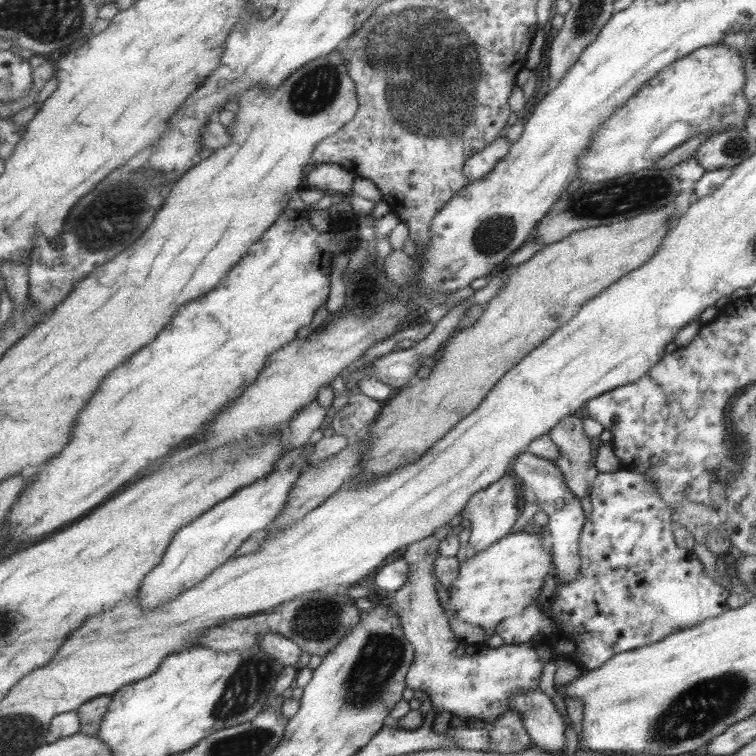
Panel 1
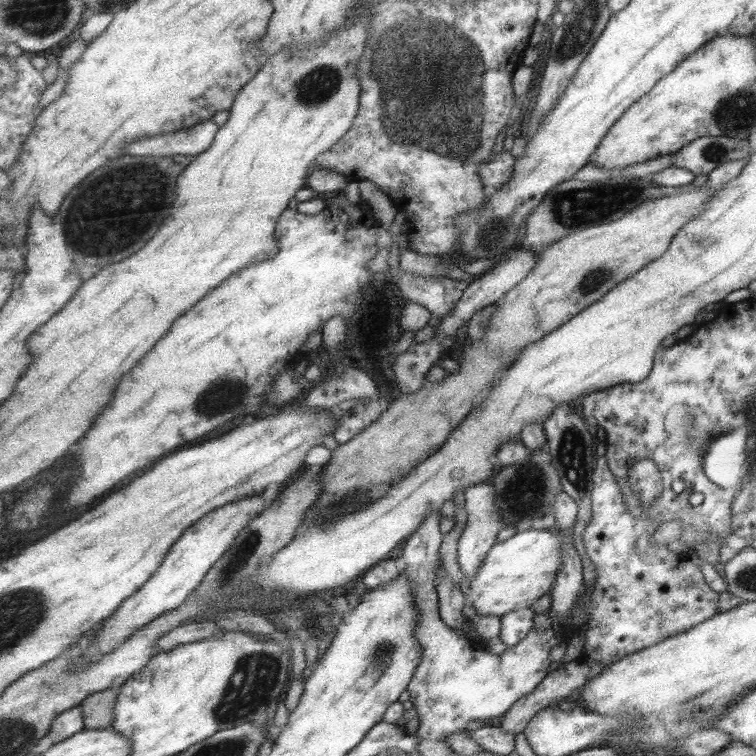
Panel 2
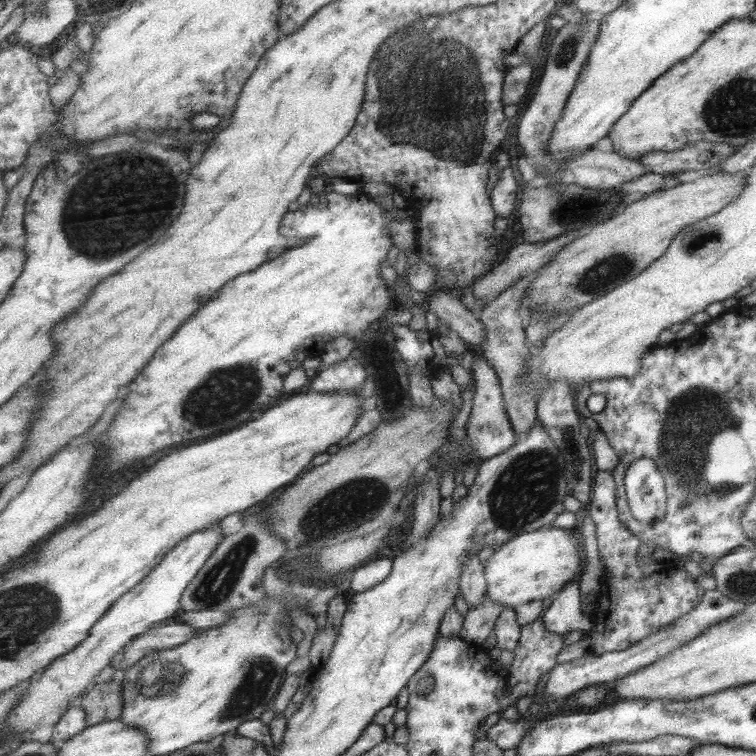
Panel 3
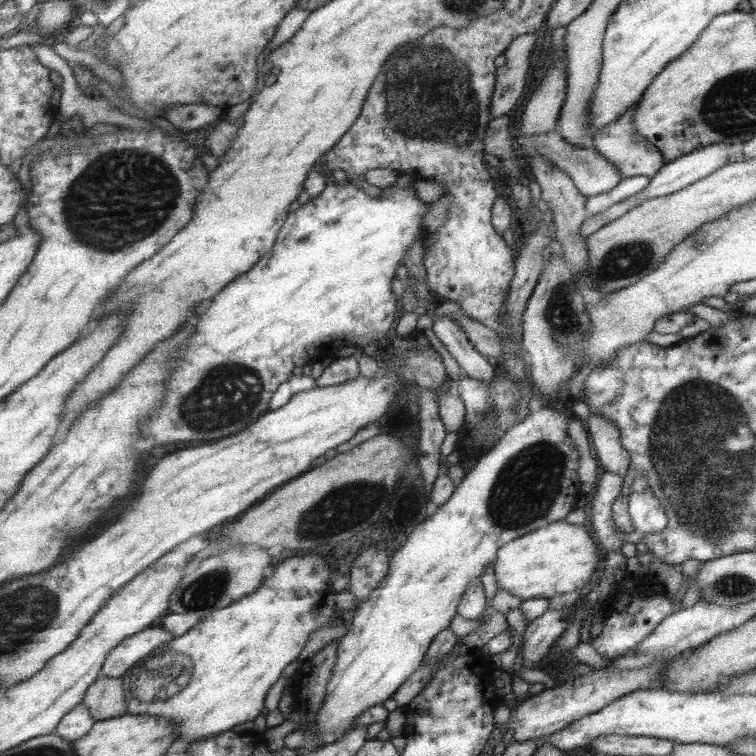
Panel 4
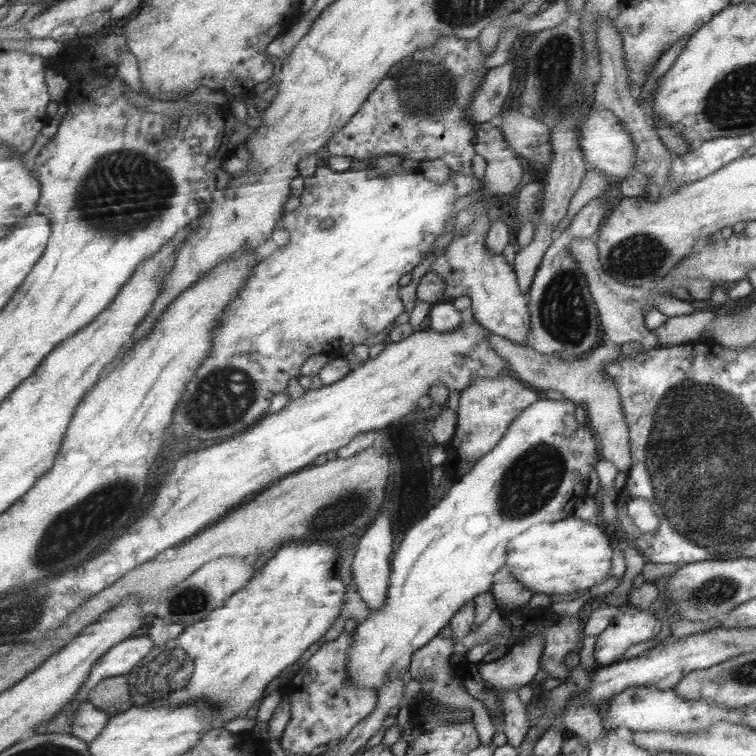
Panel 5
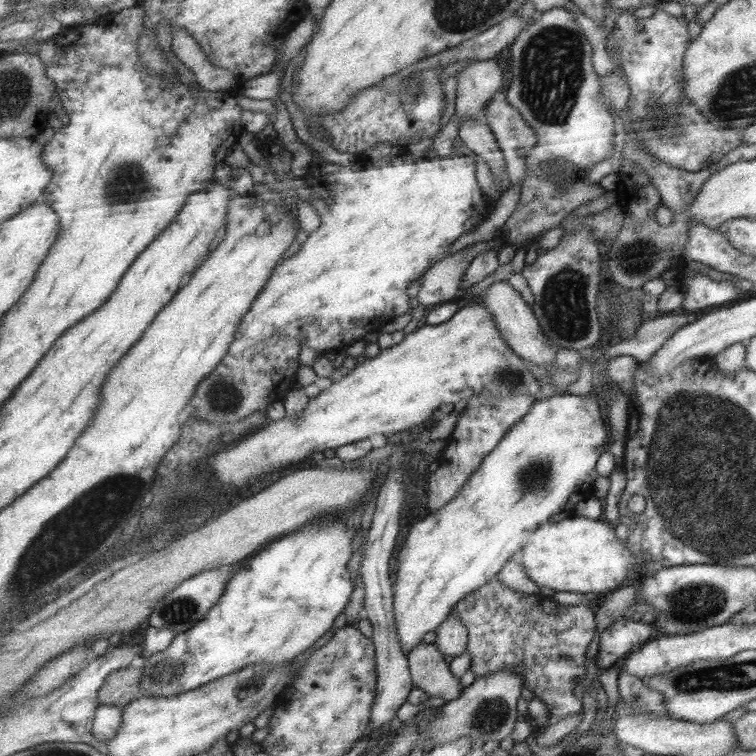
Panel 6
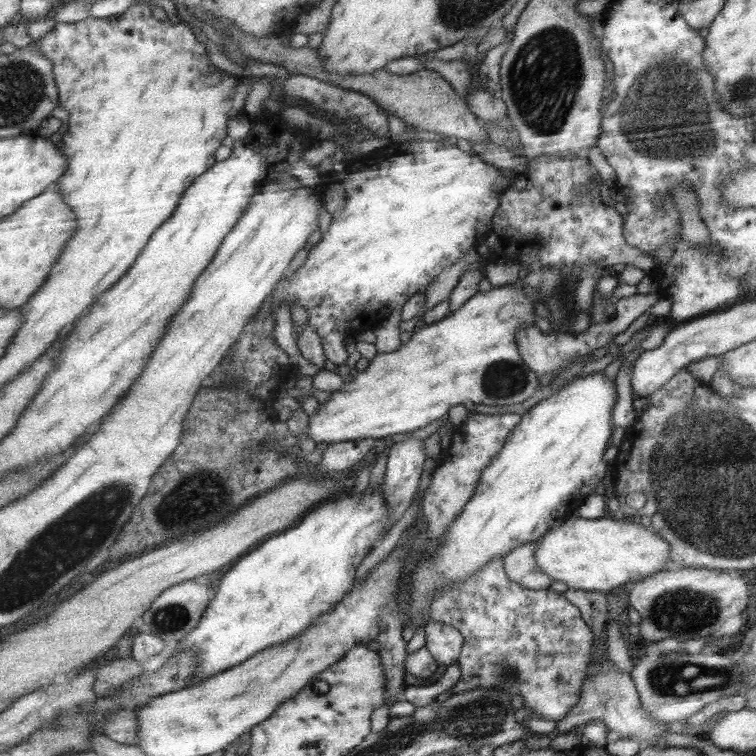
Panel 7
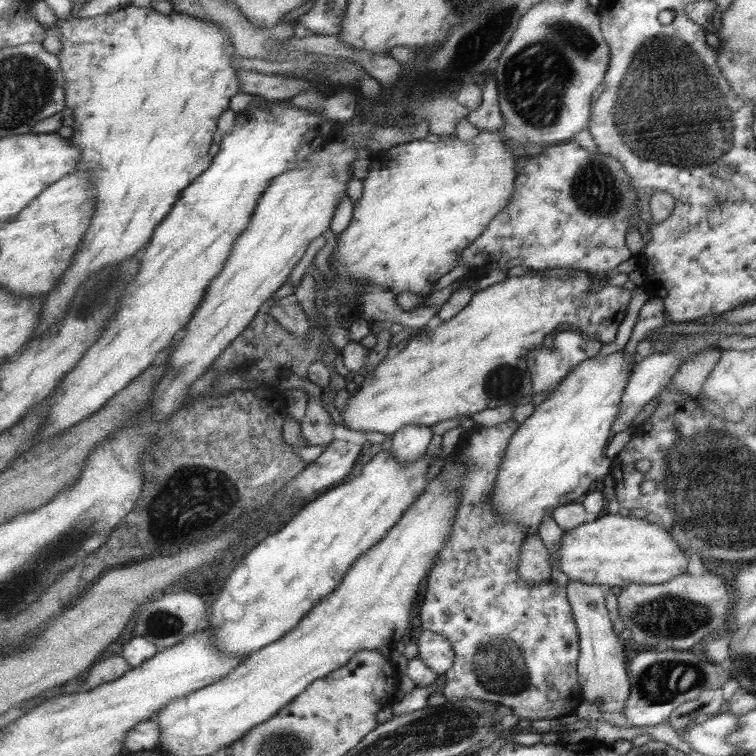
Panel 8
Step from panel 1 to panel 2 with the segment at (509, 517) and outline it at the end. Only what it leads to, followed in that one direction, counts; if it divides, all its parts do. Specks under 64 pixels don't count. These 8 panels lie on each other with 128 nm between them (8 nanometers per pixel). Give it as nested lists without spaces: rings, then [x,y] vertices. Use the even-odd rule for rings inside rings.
[[[471,484],[464,490],[466,511],[466,526],[462,529],[457,540],[456,561],[459,568],[465,574],[465,578],[471,582],[476,575],[479,565],[483,562],[488,550],[494,546],[496,535],[500,532],[501,523],[498,511],[495,509],[495,491],[491,485]]]

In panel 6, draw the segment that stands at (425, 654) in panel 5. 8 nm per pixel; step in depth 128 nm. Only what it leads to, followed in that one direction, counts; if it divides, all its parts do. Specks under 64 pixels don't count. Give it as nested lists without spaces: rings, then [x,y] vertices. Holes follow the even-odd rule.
[[[417,643],[406,654],[408,660],[408,671],[413,686],[424,690],[429,698],[442,698],[444,702],[453,700],[459,696],[461,685],[448,669],[448,659],[445,658],[433,643]]]

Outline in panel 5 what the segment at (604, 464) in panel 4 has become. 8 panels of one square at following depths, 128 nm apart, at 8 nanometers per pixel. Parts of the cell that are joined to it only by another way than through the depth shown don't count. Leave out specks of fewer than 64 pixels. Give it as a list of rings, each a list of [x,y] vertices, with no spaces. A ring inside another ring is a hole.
[[[490,333],[488,339],[490,347],[509,363],[515,379],[536,390],[557,390],[565,399],[583,402],[587,413],[585,422],[596,436],[599,457],[611,462],[618,472],[628,472],[632,464],[628,447],[628,426],[620,405],[618,388],[615,388],[613,381],[604,375],[604,366],[619,354],[620,345],[602,339],[587,352],[585,358],[564,361],[559,356],[541,354],[529,348],[527,344],[515,344],[493,333]]]

